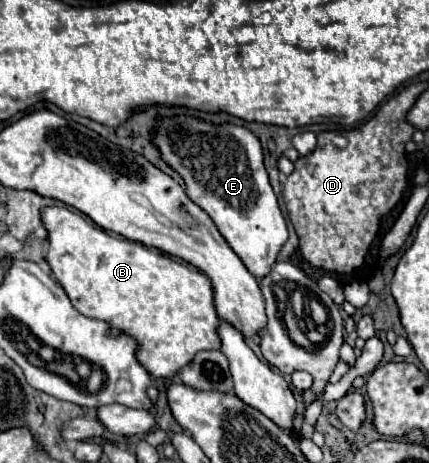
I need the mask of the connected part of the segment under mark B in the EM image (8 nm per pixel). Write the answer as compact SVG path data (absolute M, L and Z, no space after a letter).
M63 204L46 206L46 208L40 210L40 214L42 214L42 224L44 224L46 232L48 232L48 236L46 236L46 262L48 262L48 266L50 266L52 276L60 282L60 286L62 286L64 292L66 292L66 296L68 296L70 302L74 304L74 308L76 308L80 314L88 316L88 318L104 320L110 328L118 328L118 330L126 332L128 336L132 336L132 338L136 340L136 344L138 344L138 348L136 348L136 358L138 358L138 362L140 362L152 376L158 376L158 378L172 378L182 366L186 366L186 364L194 358L196 352L202 352L202 350L218 350L218 348L220 348L220 338L218 338L218 334L216 334L216 328L218 328L218 322L220 322L220 320L218 320L218 314L216 314L216 308L214 308L212 284L210 284L210 280L208 280L206 274L202 274L200 270L190 268L190 266L186 266L186 264L180 264L180 262L172 260L170 256L160 254L160 250L148 248L148 246L144 246L144 244L140 244L140 242L132 242L132 240L122 238L119 234L104 230L96 225L88 216L72 207Z

